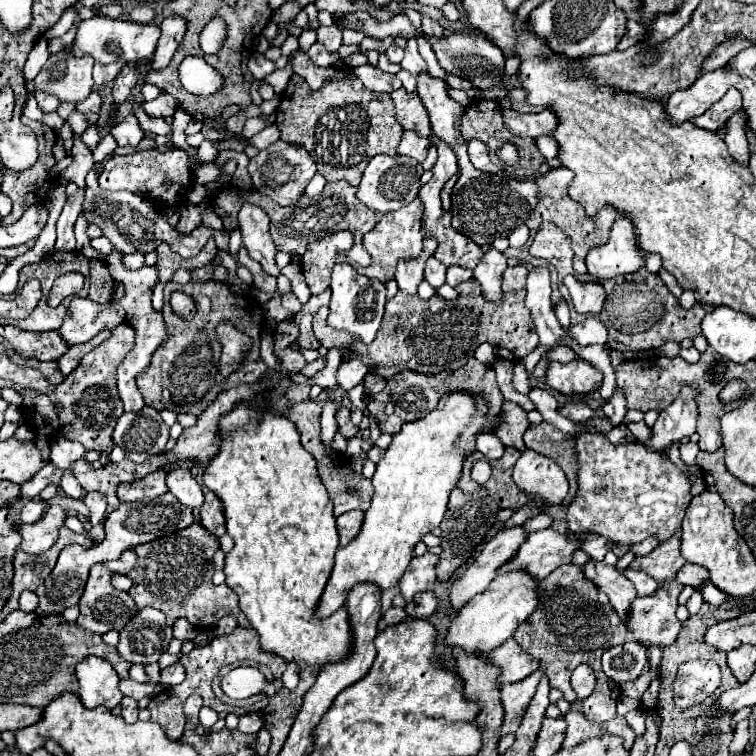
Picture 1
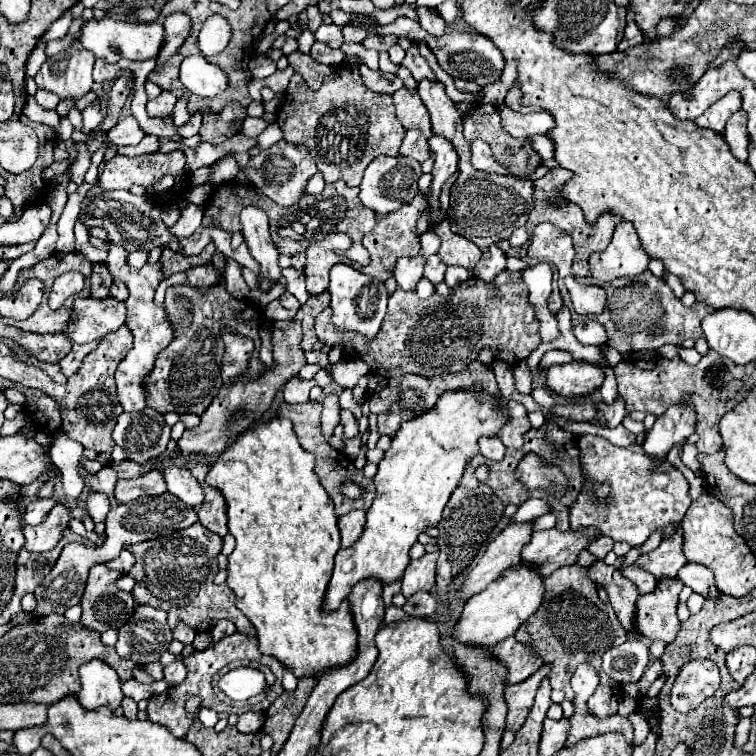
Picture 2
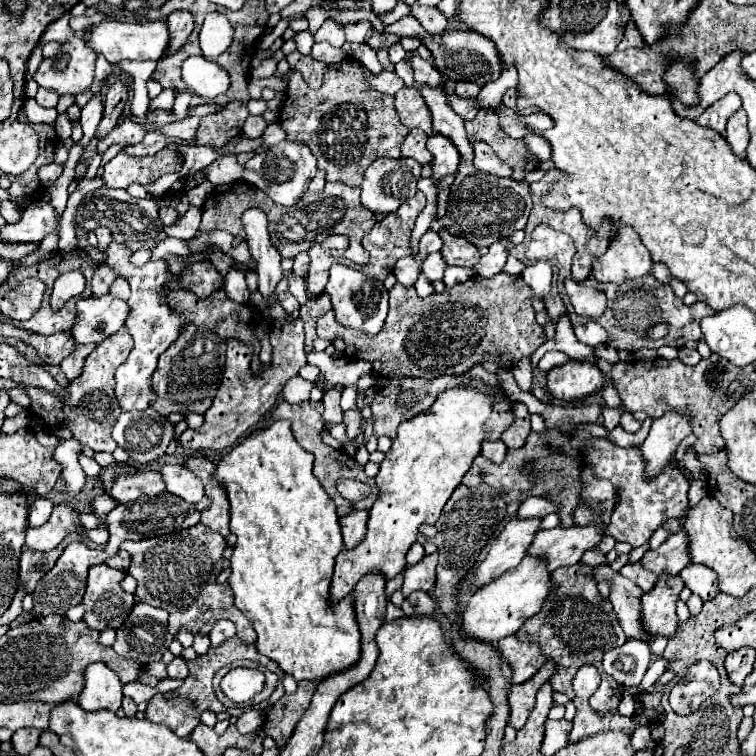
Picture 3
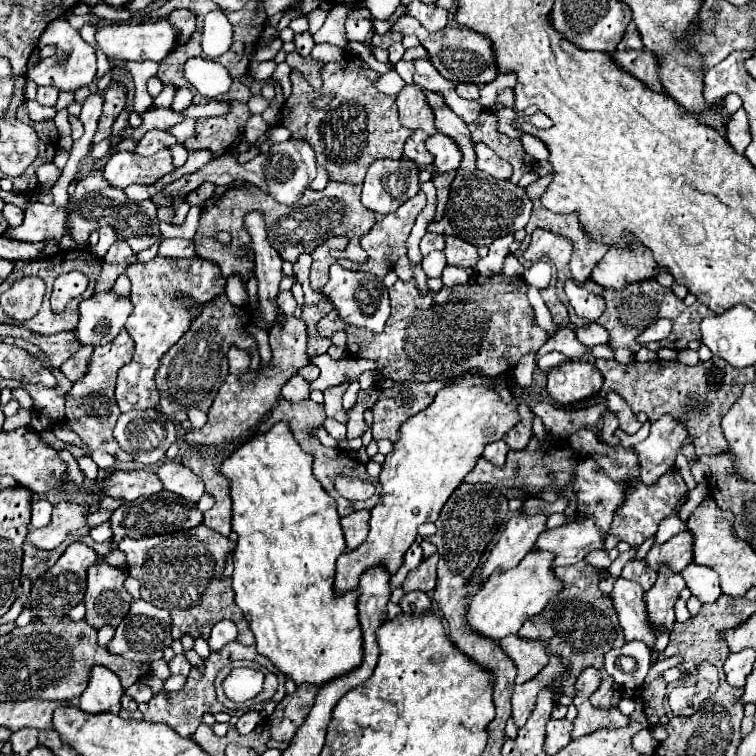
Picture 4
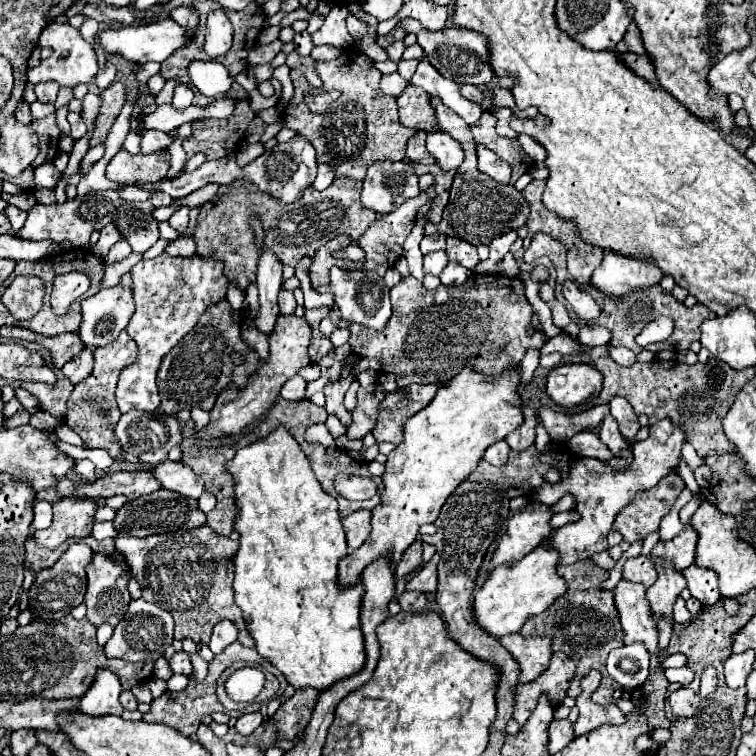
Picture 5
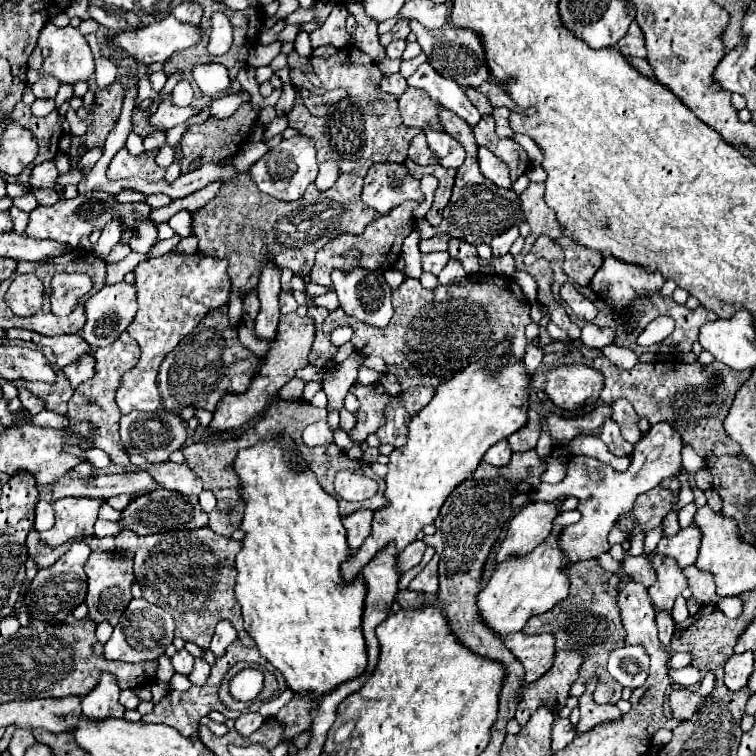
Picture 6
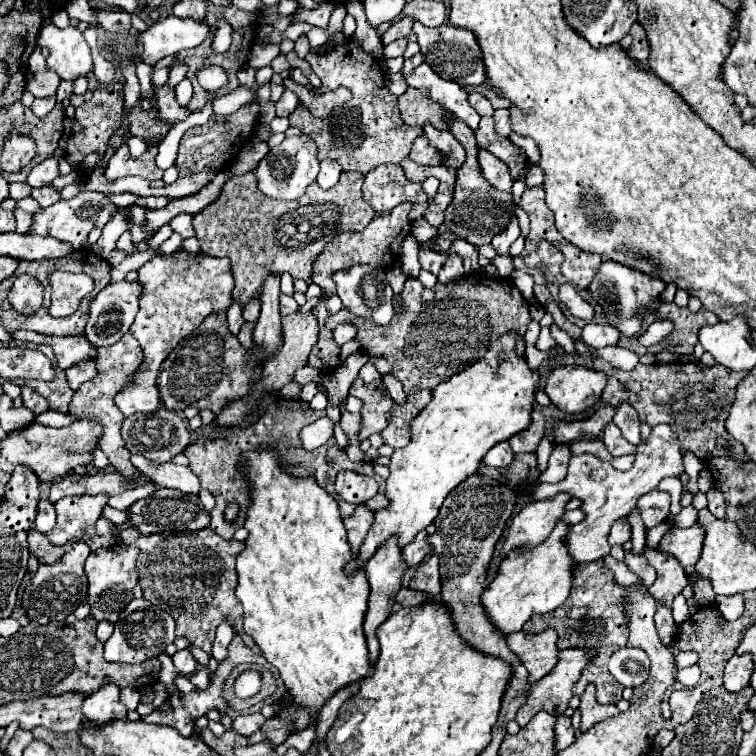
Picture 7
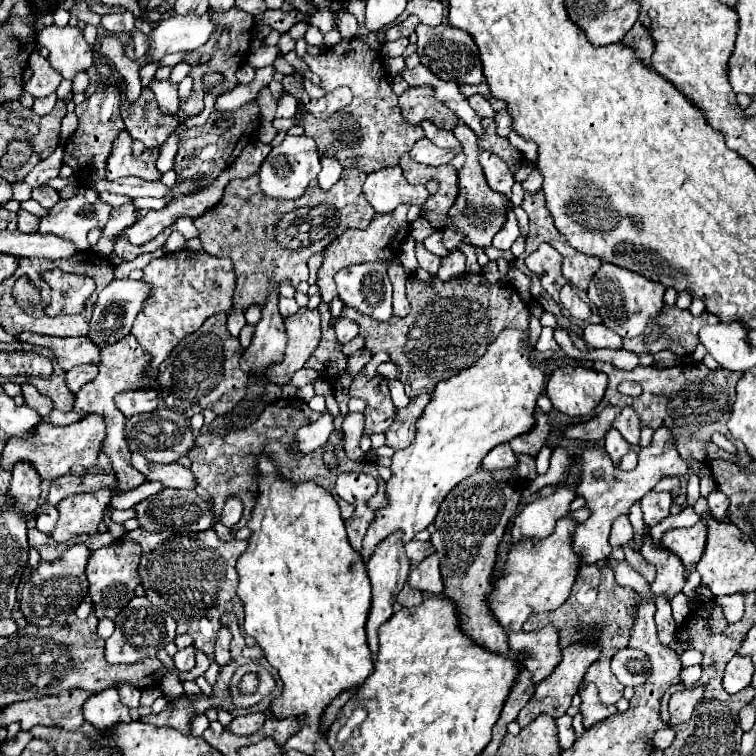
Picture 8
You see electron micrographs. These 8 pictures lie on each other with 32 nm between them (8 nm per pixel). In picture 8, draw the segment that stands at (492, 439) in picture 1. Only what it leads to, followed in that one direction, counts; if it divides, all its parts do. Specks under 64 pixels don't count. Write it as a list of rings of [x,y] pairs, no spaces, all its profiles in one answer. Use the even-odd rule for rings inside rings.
[[[508,442],[492,448],[482,462],[484,470],[502,470],[502,468],[514,468],[514,466],[516,466],[516,456]]]

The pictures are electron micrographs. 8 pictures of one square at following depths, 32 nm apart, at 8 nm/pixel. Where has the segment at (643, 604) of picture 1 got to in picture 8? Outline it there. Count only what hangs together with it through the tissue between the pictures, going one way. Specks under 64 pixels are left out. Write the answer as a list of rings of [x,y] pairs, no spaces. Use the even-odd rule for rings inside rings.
[[[648,528],[644,530],[644,546],[642,546],[642,556],[656,566],[656,580],[650,586],[654,596],[666,596],[666,598],[674,598],[678,592],[682,592],[684,584],[686,584],[686,574],[684,574],[684,566],[680,564],[680,558],[674,556],[672,552],[652,544],[650,536],[648,536]]]

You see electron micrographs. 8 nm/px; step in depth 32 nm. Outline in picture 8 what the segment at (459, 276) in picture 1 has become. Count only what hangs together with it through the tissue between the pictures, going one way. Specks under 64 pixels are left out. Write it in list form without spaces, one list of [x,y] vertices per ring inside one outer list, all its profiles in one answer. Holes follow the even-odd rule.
[[[458,250],[448,252],[448,254],[442,258],[442,266],[440,266],[440,270],[438,270],[438,278],[440,278],[442,282],[448,282],[448,280],[452,280],[452,278],[458,278],[460,274],[466,272],[466,270],[464,270],[464,262],[466,262],[466,258],[464,258],[462,252],[458,252]]]

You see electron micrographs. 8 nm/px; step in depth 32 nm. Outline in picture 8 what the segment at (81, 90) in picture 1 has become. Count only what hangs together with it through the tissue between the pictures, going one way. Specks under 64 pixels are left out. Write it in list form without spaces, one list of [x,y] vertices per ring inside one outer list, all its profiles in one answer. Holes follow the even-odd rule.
[[[46,26],[37,36],[41,47],[48,48],[48,62],[66,80],[72,80],[78,72],[86,72],[92,66],[92,48],[76,26]]]

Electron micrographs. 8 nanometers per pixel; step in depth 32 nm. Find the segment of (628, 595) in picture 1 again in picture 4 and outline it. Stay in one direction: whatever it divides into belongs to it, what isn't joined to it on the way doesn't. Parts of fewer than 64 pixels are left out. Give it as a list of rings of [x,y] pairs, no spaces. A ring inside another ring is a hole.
[[[622,576],[614,582],[614,590],[610,594],[626,640],[642,640],[644,644],[648,644],[648,648],[652,648],[656,642],[656,634],[648,624],[642,596],[642,586]]]

